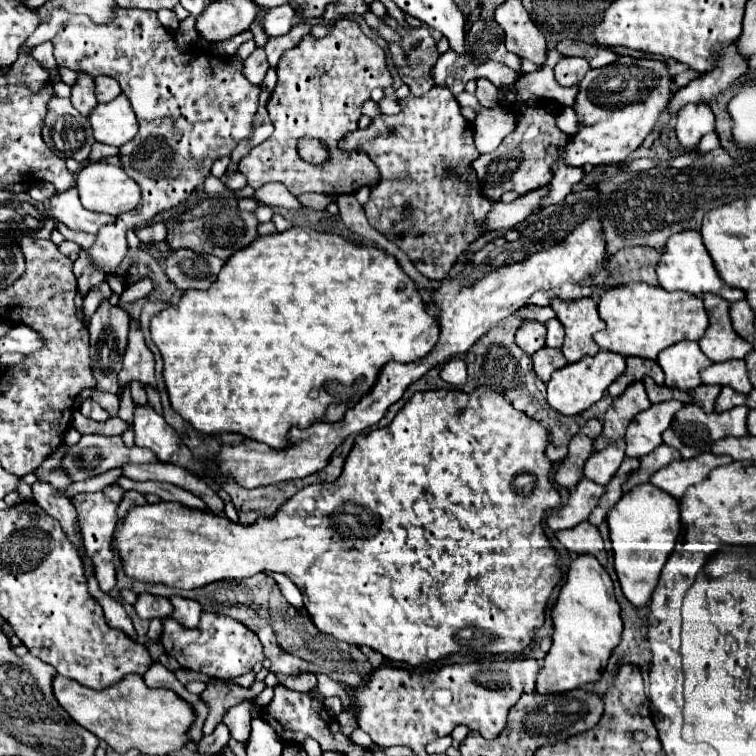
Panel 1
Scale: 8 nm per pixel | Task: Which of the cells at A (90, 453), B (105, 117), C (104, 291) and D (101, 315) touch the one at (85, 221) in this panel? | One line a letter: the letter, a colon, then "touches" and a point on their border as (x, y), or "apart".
A: apart
B: apart
C: apart
D: apart

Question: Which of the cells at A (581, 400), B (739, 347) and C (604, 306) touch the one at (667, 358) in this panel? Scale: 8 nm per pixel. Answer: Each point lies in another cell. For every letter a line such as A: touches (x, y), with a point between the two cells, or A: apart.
A: apart
B: touches (704, 352)
C: touches (673, 345)

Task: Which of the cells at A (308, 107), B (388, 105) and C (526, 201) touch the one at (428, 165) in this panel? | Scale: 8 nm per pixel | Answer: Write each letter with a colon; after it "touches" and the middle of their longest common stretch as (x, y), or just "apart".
A: touches (364, 151)
B: touches (396, 112)
C: touches (484, 218)

